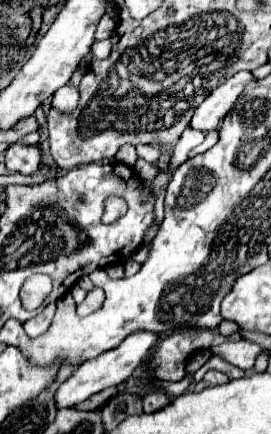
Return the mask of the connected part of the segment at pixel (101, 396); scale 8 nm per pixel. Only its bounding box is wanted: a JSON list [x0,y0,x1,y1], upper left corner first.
[77,388,117,410]

